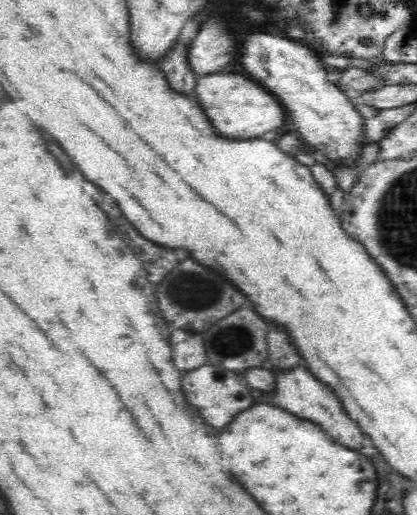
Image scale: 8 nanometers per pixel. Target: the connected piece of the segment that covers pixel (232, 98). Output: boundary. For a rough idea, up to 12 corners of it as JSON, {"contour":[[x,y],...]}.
{"contour":[[240,74],[198,80],[202,110],[226,138],[272,136],[282,103]]}

